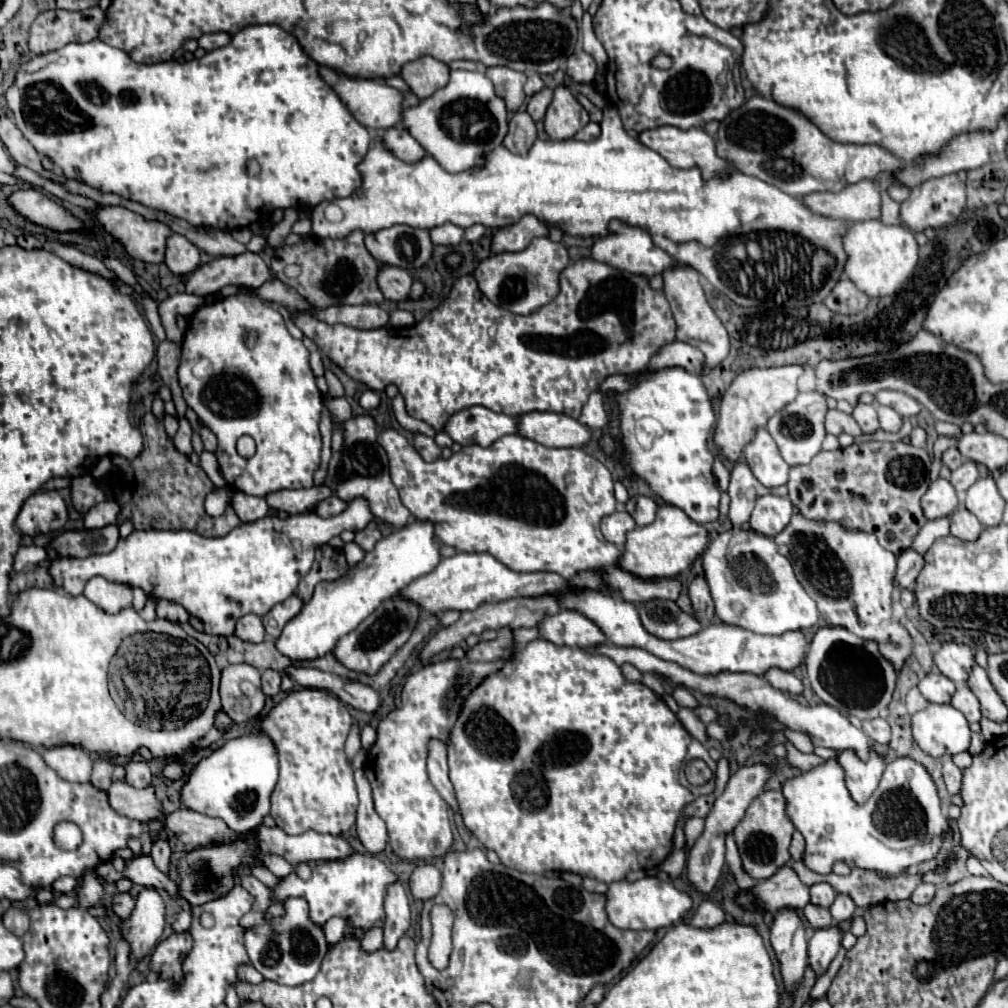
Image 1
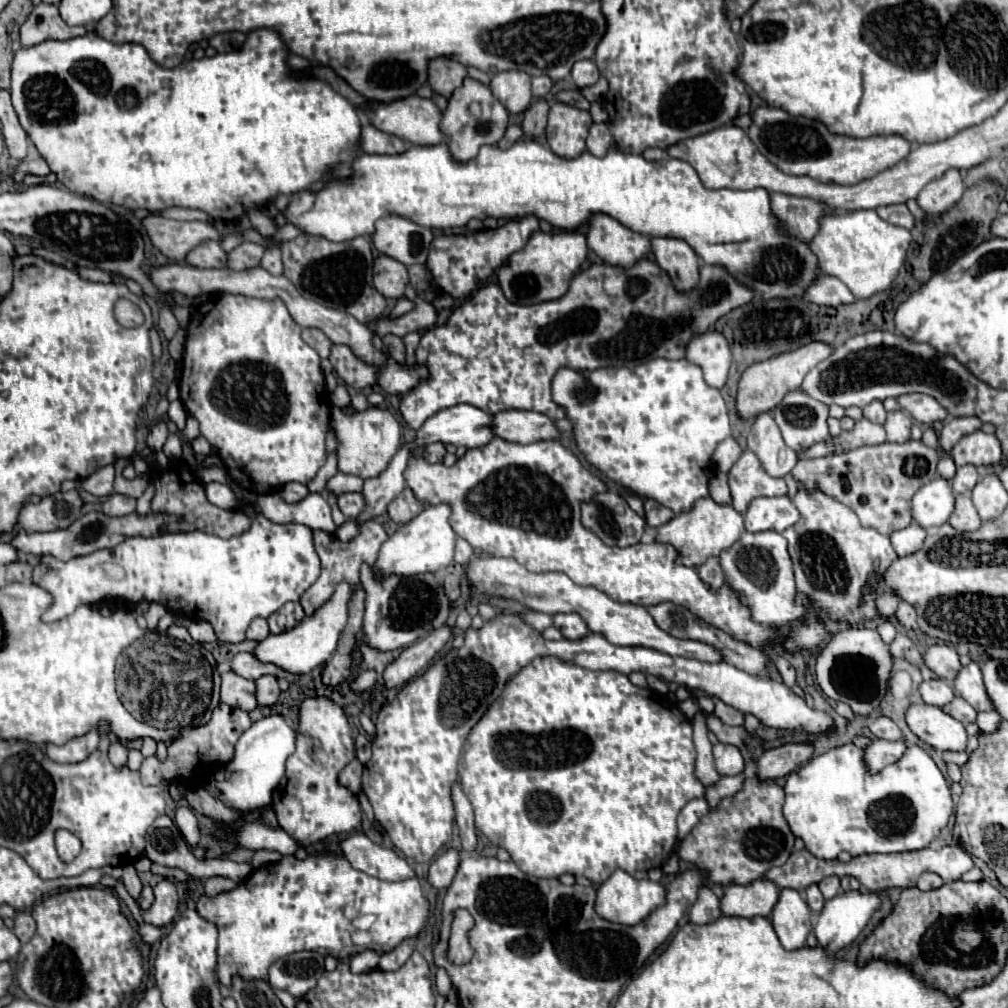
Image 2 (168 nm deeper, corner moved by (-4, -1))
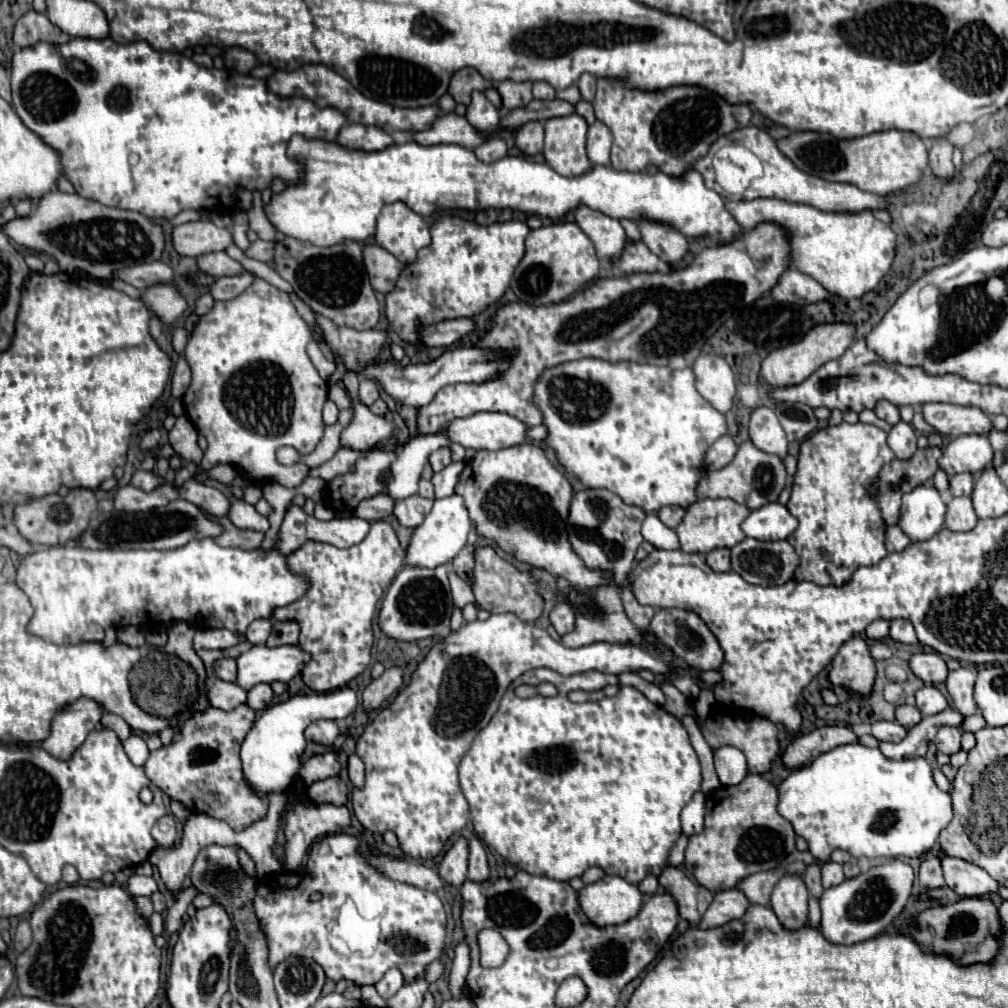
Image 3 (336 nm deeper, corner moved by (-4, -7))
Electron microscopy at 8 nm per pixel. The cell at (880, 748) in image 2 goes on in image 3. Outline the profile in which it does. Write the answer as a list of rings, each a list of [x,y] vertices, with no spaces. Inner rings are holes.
[[[948,706],[944,712],[938,712],[934,716],[926,716],[922,718],[920,724],[916,724],[914,728],[908,730],[906,738],[902,742],[880,742],[880,752],[890,758],[890,760],[910,760],[910,758],[920,758],[926,754],[926,746],[928,742],[936,736],[936,732],[942,726],[962,726],[964,716]]]

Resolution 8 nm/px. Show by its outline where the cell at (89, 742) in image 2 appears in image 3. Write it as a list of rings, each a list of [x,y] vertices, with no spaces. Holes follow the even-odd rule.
[[[80,698],[54,718],[52,732],[40,746],[58,760],[70,760],[84,744],[86,736],[96,728],[102,714],[104,712],[96,702]]]

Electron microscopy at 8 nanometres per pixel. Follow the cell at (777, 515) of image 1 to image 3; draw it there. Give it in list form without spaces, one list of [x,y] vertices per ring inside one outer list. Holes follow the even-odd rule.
[[[770,502],[752,510],[742,522],[744,534],[756,540],[784,540],[796,530],[796,526],[798,520],[794,520],[788,508],[778,502]]]

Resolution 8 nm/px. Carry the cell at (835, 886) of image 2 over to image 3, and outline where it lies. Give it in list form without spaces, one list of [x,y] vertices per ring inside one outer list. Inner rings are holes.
[[[826,862],[822,866],[822,886],[824,888],[838,886],[838,884],[842,884],[842,880],[844,880],[844,874],[842,874],[842,866],[840,864]]]

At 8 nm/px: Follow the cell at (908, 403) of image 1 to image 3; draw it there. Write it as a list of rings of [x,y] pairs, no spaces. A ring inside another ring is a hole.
[[[922,404],[924,420],[934,426],[940,434],[962,436],[962,434],[988,434],[992,430],[992,420],[982,410],[972,406],[954,404]]]

